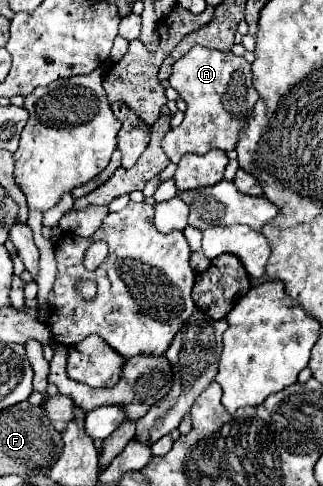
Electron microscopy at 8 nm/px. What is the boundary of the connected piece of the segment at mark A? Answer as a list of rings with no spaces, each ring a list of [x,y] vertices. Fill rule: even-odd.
[[[200,45],[192,47],[192,51],[174,63],[174,71],[168,81],[170,87],[174,87],[186,101],[188,109],[184,113],[184,121],[170,129],[162,139],[162,149],[172,163],[178,163],[184,153],[204,155],[210,149],[234,149],[238,133],[258,101],[250,73],[250,63],[244,57],[238,57],[232,51],[214,51]]]

